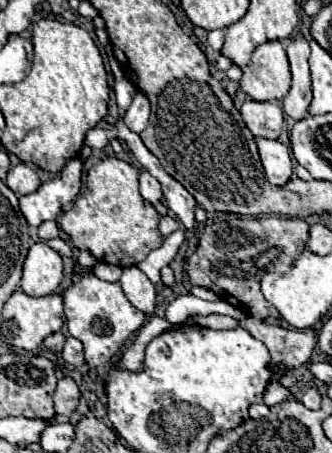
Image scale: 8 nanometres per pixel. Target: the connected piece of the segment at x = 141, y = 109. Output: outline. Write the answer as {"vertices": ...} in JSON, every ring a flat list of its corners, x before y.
{"vertices":[[137,92,129,110,123,116,123,122,131,132,139,134,139,132,145,130,147,120,149,120,149,100,141,92]]}

